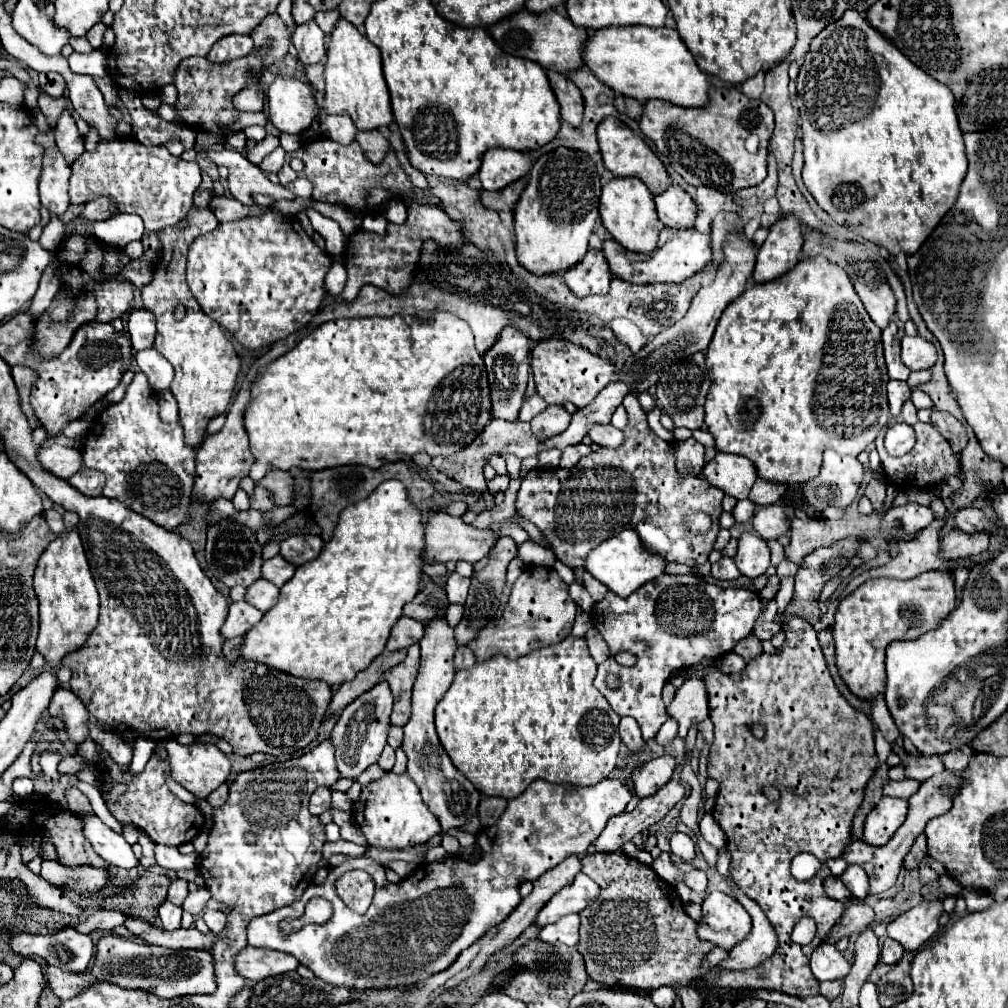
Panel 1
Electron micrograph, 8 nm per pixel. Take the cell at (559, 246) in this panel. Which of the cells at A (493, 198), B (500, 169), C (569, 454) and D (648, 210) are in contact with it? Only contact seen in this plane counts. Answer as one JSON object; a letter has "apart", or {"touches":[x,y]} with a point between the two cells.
{"A":{"touches":[520,194]},"B":{"touches":[530,168]},"C":"apart","D":{"touches":[598,204]}}

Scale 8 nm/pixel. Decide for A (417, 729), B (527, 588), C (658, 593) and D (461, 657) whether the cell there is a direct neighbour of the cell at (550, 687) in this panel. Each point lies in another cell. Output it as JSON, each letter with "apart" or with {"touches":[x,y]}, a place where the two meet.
{"A":{"touches":[443,746]},"B":{"touches":[524,654]},"C":{"touches":[603,695]},"D":{"touches":[466,668]}}

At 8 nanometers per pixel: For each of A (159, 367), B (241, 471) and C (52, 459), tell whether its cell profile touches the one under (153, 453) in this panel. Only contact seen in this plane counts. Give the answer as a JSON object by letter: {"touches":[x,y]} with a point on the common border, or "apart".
{"A":{"touches":[148,381]},"B":{"touches":[195,474]},"C":{"touches":[81,457]}}

